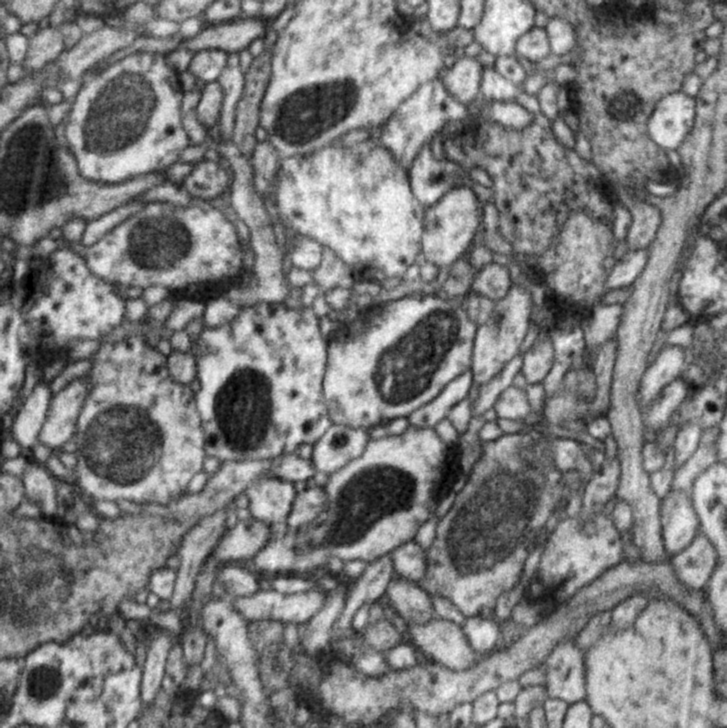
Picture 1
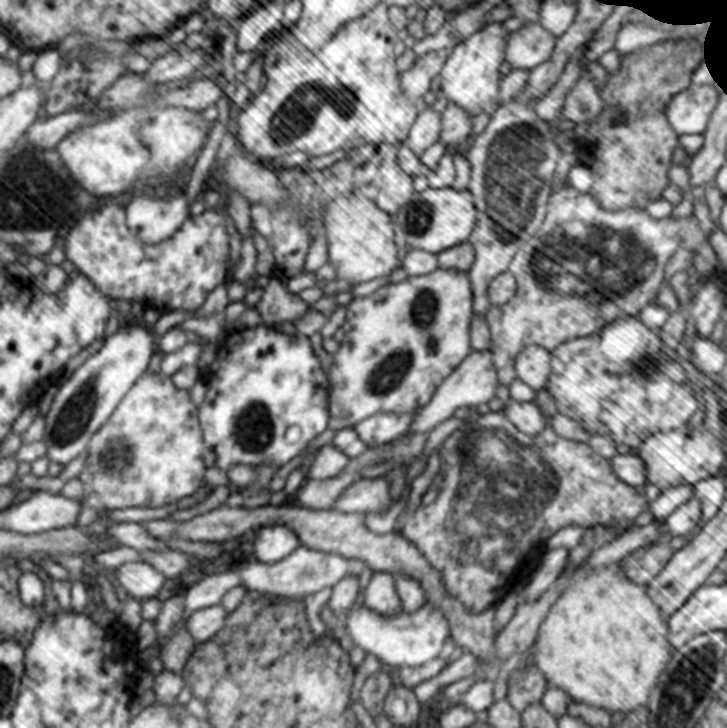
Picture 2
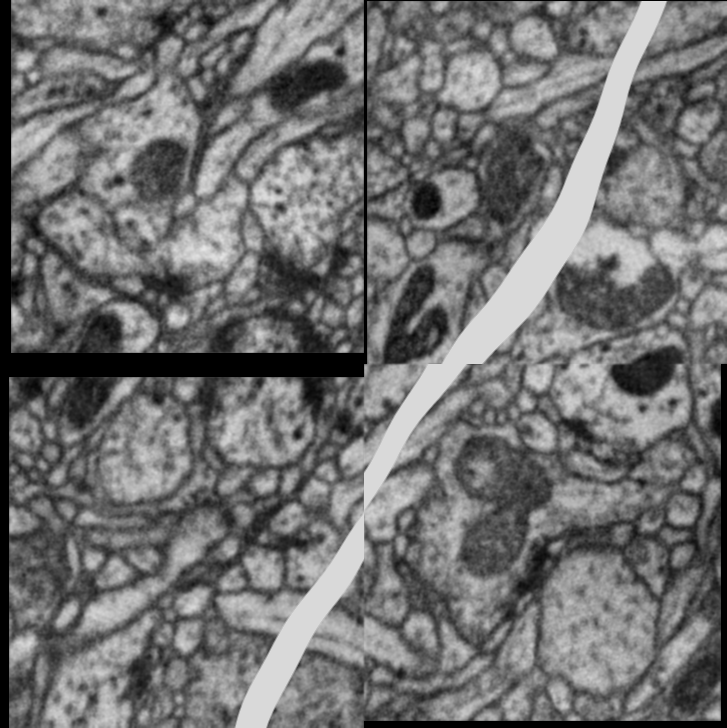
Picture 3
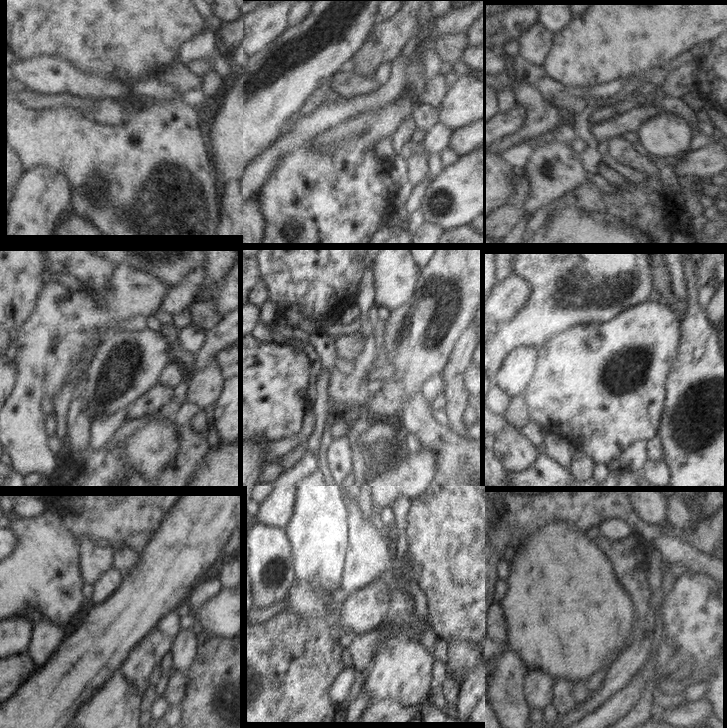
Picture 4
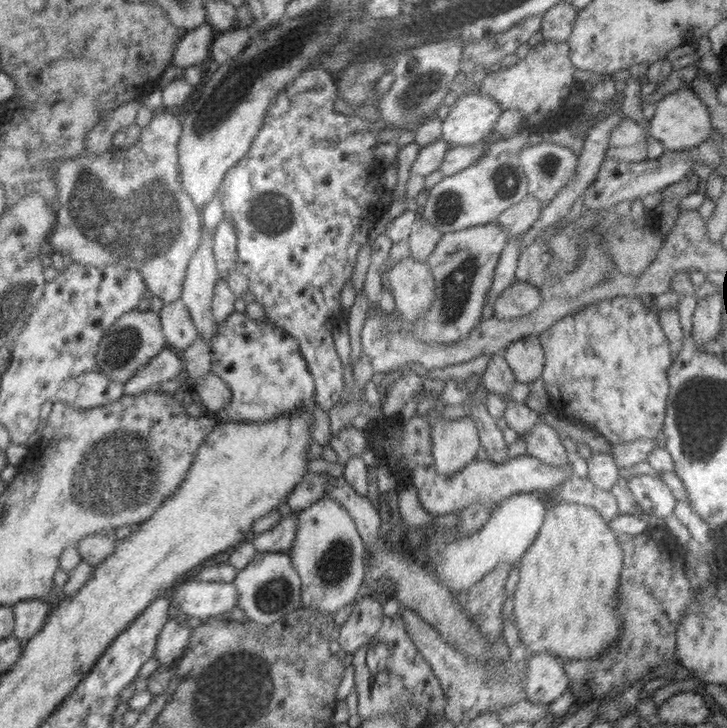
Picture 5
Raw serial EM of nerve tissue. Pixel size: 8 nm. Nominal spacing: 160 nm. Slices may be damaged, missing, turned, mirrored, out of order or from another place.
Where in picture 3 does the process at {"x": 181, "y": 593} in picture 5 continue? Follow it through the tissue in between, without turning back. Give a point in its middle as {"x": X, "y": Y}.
{"x": 332, "y": 631}

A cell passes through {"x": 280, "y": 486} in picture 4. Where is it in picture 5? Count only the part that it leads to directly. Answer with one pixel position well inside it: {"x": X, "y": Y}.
{"x": 280, "y": 539}

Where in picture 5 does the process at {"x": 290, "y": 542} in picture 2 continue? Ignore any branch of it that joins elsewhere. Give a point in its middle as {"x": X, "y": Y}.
{"x": 270, "y": 589}

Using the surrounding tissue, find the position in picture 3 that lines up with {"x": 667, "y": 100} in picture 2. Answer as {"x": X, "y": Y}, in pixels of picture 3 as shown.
{"x": 676, "y": 108}

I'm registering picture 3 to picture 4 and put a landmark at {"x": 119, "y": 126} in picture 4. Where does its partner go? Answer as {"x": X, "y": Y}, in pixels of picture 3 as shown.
{"x": 111, "y": 115}

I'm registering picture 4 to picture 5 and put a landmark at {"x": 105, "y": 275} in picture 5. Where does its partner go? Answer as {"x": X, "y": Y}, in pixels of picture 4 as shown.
{"x": 107, "y": 287}

